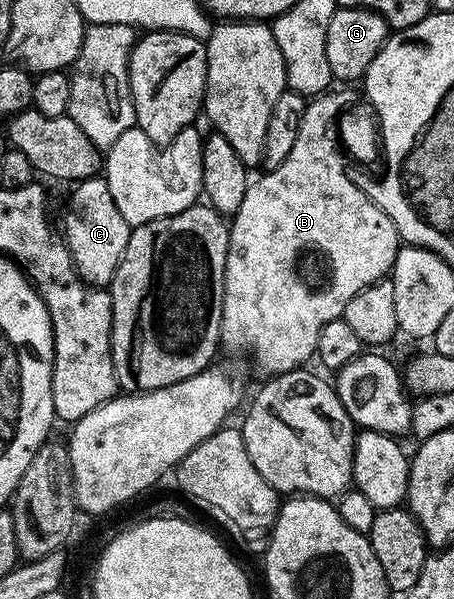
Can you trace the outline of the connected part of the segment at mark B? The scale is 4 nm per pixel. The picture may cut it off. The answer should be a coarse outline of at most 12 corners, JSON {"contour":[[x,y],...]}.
{"contour":[[311,100],[228,225],[223,350],[281,375],[399,260]]}

